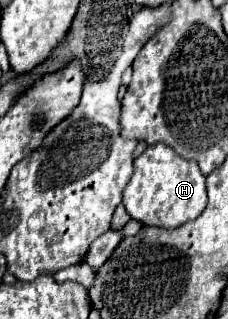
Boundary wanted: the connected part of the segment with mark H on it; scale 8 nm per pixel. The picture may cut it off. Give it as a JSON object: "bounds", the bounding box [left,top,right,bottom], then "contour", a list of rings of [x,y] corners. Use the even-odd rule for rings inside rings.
{"bounds":[122,143,206,229],"contour":[[[156,143],[148,147],[134,161],[134,175],[124,189],[122,205],[128,215],[142,225],[176,229],[186,221],[200,217],[206,207],[206,177],[202,175],[196,161],[186,161],[176,155],[168,145]]]}

